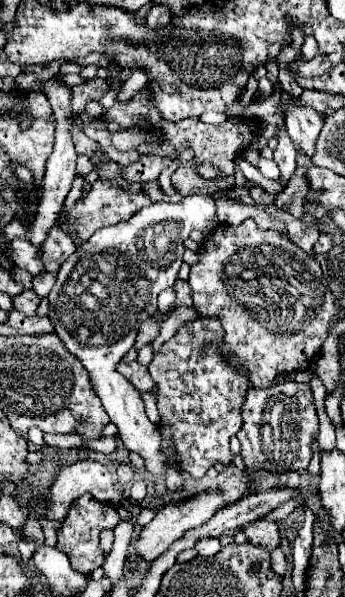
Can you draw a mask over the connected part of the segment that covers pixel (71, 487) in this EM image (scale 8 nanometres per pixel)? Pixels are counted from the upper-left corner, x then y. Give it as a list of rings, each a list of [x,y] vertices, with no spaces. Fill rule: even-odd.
[[[76,462],[64,468],[57,476],[51,497],[46,500],[46,517],[49,520],[65,518],[69,506],[85,493],[98,502],[122,500],[122,494],[114,488],[112,474],[98,462]]]

